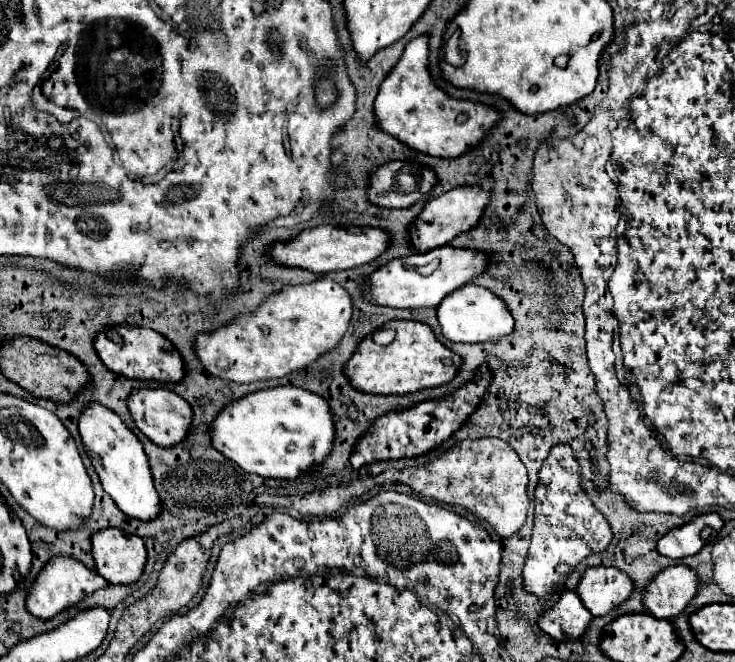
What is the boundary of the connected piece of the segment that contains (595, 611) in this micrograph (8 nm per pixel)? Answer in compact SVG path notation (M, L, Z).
M588 568L578 584L578 596L592 616L604 616L624 604L634 592L634 582L618 568Z

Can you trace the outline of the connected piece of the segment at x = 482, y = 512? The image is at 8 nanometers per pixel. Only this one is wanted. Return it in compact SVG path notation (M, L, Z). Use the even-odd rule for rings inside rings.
M478 438L462 440L452 450L422 468L406 470L386 470L382 474L382 484L400 482L412 488L412 492L428 498L446 502L450 506L462 506L470 510L476 520L488 524L500 538L510 538L516 534L528 512L528 476L518 454L500 438Z

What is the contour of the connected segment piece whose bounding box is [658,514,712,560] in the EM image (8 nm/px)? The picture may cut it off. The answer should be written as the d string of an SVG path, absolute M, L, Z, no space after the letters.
M712 514L696 516L692 522L674 528L666 536L662 536L658 544L658 552L662 556L676 558L676 560L700 552L702 546L706 544L706 540L702 538L702 530L708 526L712 526Z

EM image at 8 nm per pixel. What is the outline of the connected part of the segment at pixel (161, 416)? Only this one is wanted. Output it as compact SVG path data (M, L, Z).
M144 388L144 390L136 390L132 392L132 396L128 398L128 408L130 408L130 414L136 422L136 426L158 446L162 448L174 448L176 444L184 442L186 436L188 436L188 430L192 426L192 408L190 404L176 396L172 390L166 390L166 388L156 388L156 390L150 390L150 388Z

